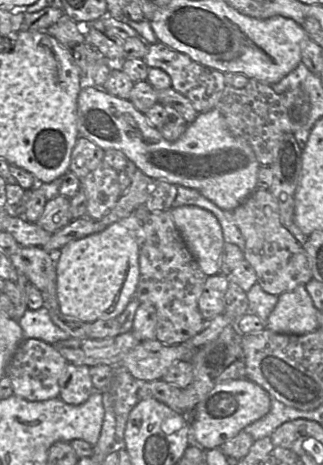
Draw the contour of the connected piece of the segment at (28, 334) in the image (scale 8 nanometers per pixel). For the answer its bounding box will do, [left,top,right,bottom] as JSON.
[19,306,70,344]

